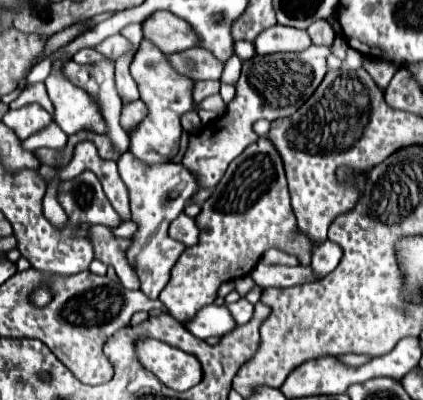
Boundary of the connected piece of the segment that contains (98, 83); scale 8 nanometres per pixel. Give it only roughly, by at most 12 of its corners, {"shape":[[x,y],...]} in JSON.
{"shape":[[67,63],[65,75],[99,101],[109,139],[121,153],[129,137],[119,125],[115,63]]}

